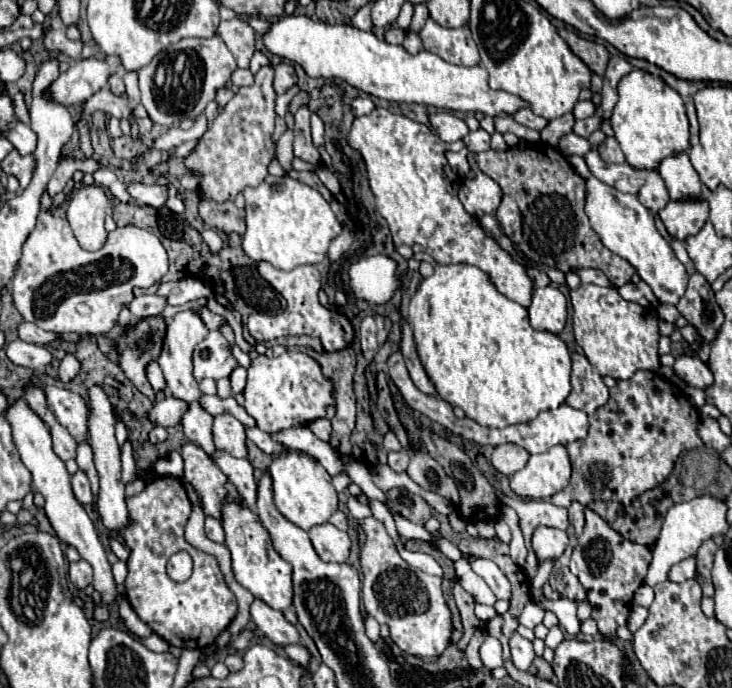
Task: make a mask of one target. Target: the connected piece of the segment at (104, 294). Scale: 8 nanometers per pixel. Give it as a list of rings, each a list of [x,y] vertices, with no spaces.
[[[41,211],[35,229],[31,231],[29,239],[23,245],[23,255],[11,283],[11,293],[13,293],[13,303],[17,311],[23,315],[23,319],[35,323],[45,331],[53,331],[53,333],[75,331],[85,335],[97,335],[113,329],[119,311],[133,301],[133,287],[137,285],[153,287],[155,283],[161,281],[165,273],[167,273],[167,253],[161,241],[153,233],[139,227],[121,227],[109,233],[109,239],[103,249],[89,253],[79,247],[67,219],[55,217],[49,211]]]

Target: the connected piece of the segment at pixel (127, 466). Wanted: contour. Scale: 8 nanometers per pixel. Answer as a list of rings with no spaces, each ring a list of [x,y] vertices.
[[[127,439],[125,445],[121,447],[121,479],[123,483],[127,484],[139,477],[139,469],[135,465],[135,459],[133,459],[133,447],[131,447],[131,441]]]

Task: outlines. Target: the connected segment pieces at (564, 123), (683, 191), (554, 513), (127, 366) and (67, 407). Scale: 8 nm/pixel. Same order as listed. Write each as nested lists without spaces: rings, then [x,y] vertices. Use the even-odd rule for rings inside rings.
[[[565,113],[563,117],[549,121],[549,125],[541,131],[541,139],[545,143],[549,143],[549,145],[557,145],[563,135],[567,135],[567,133],[573,131],[573,125],[575,125],[573,113]]]
[[[687,151],[671,153],[661,161],[657,171],[663,177],[673,201],[703,195],[703,183],[699,181],[699,173],[693,169]]]
[[[507,499],[505,503],[509,507],[513,507],[519,515],[519,525],[523,531],[523,537],[529,545],[533,529],[539,525],[545,527],[555,527],[555,529],[567,529],[569,521],[567,521],[567,509],[565,507],[557,507],[551,501],[543,501],[543,499],[535,499],[535,501],[523,501],[523,499]]]
[[[159,315],[159,317],[143,317],[141,321],[137,321],[135,325],[129,325],[123,329],[121,339],[117,341],[117,347],[121,349],[119,353],[119,367],[123,369],[123,373],[131,379],[131,383],[149,399],[155,399],[155,391],[151,389],[145,369],[151,361],[155,361],[161,355],[161,347],[165,341],[165,329],[167,329],[167,321]]]
[[[47,385],[45,387],[45,395],[47,395],[47,405],[51,409],[51,413],[55,415],[55,419],[73,435],[73,439],[81,445],[85,443],[83,439],[87,437],[89,429],[85,425],[87,419],[87,403],[79,393],[73,393],[65,387],[57,387],[57,385]]]

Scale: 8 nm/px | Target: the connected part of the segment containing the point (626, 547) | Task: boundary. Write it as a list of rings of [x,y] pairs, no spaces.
[[[585,507],[585,529],[571,555],[571,571],[579,577],[593,607],[591,617],[597,621],[603,637],[615,637],[615,629],[625,625],[631,611],[635,589],[643,583],[651,561],[651,547],[637,545],[621,537],[603,517]]]

